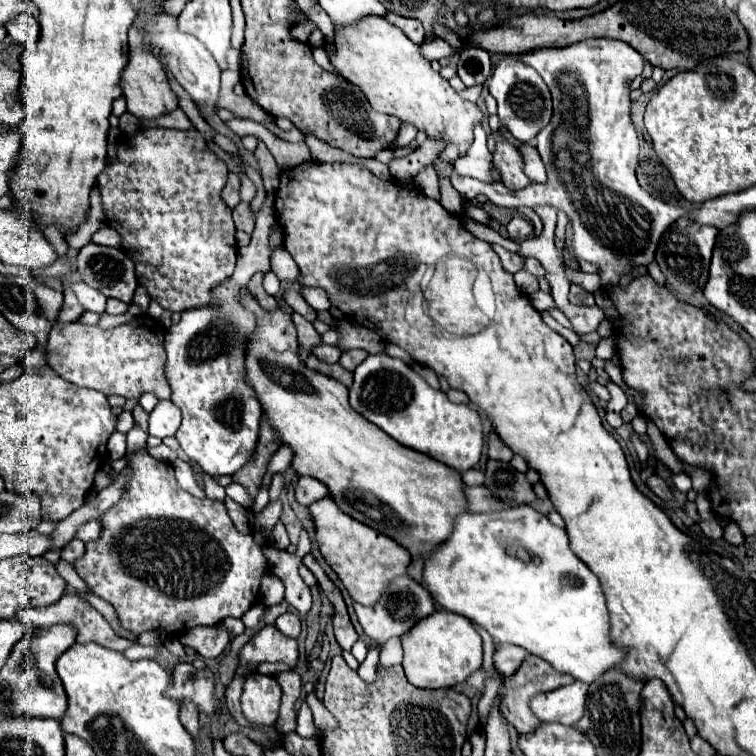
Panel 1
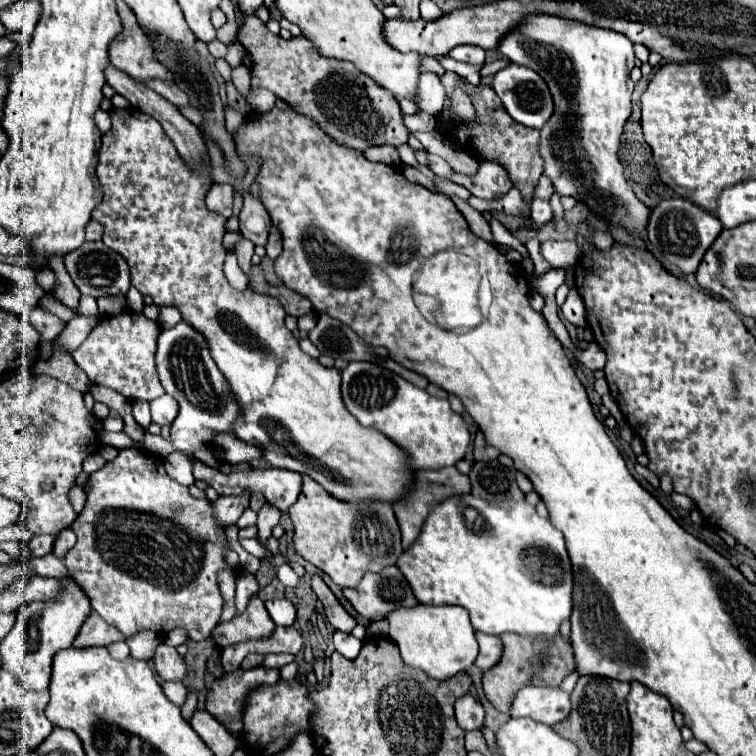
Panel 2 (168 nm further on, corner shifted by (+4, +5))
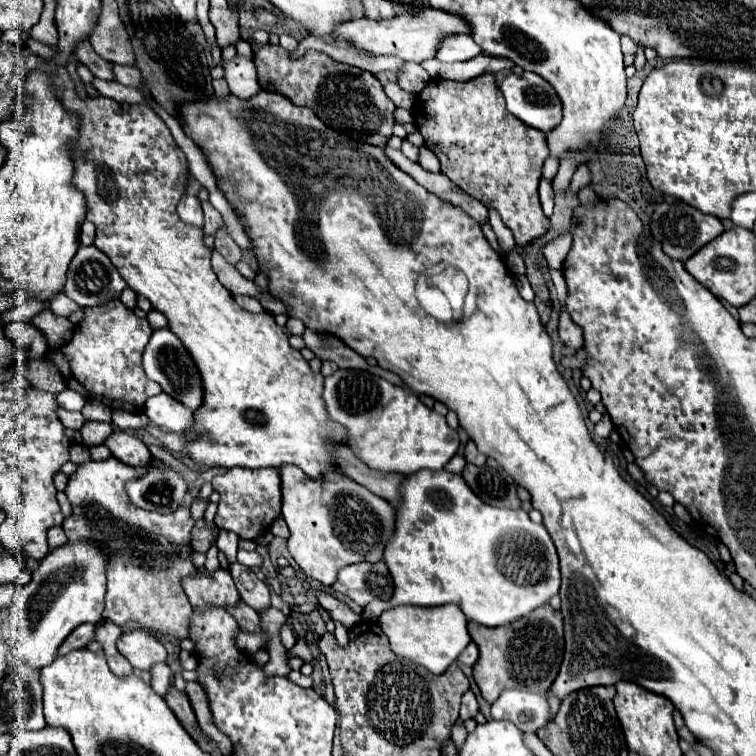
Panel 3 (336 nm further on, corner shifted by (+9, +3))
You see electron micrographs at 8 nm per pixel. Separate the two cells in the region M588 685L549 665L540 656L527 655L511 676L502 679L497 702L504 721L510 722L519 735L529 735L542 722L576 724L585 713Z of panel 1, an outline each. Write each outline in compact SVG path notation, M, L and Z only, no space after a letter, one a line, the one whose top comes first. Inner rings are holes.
M527 655L514 674L502 679L497 697L502 719L510 722L517 729L519 735L529 735L540 724L540 720L537 716L534 716L529 707L530 698L536 696L536 694L553 691L561 688L561 686L572 684L575 680L573 675L553 668L546 660L540 658L540 656Z
M580 680L556 690L530 698L529 707L542 722L558 722L564 726L576 724L585 713L588 685Z

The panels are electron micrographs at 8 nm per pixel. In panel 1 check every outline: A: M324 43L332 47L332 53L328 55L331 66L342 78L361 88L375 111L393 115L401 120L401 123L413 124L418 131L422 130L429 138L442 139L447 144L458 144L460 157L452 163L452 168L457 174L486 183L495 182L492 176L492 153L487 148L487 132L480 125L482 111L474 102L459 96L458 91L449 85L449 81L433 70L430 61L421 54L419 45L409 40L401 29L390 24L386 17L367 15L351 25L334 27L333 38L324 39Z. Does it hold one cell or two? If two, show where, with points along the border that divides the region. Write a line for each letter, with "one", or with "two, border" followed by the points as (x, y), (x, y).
A: two, border (479, 123), (472, 128), (472, 142), (462, 156)

